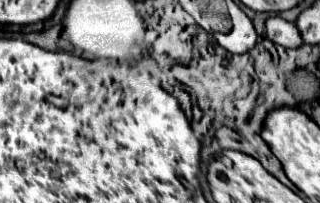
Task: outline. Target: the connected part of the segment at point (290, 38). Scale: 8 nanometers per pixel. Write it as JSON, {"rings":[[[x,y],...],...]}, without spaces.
{"rings":[[[270,17],[266,21],[266,37],[272,43],[278,43],[278,45],[282,45],[286,49],[296,49],[296,47],[300,47],[304,43],[298,27],[294,23],[284,21],[282,17]]]}

